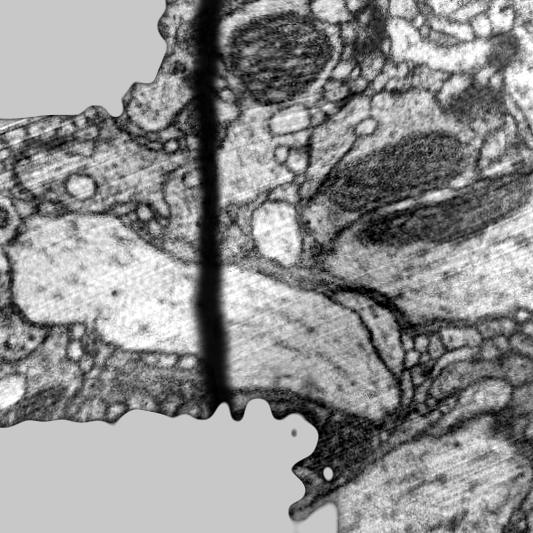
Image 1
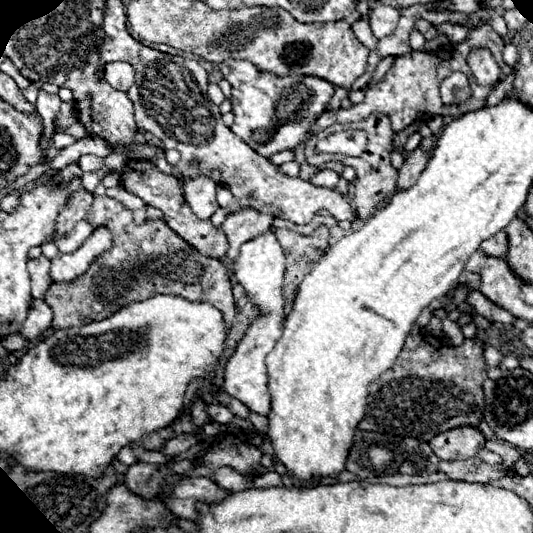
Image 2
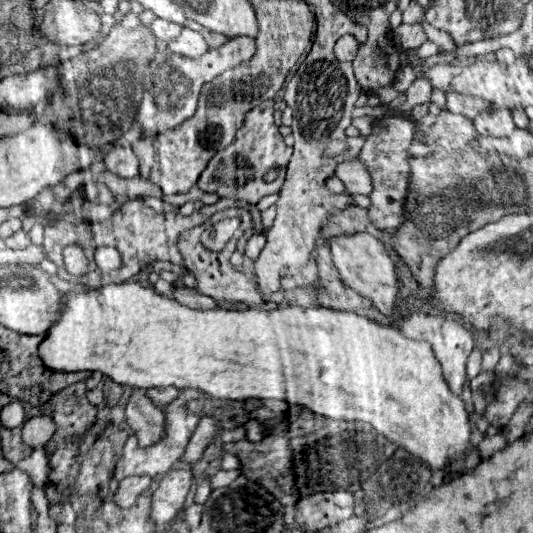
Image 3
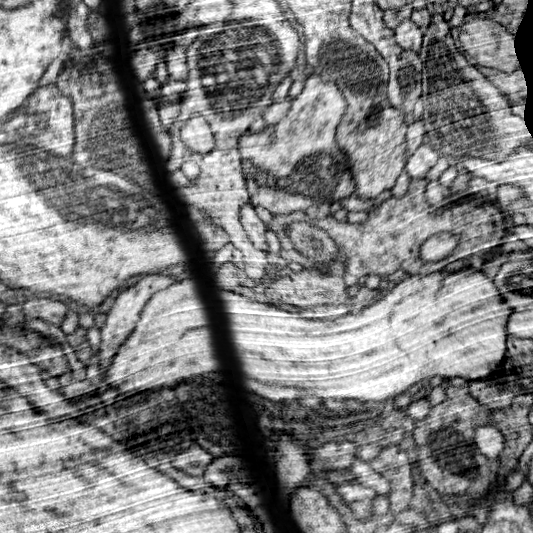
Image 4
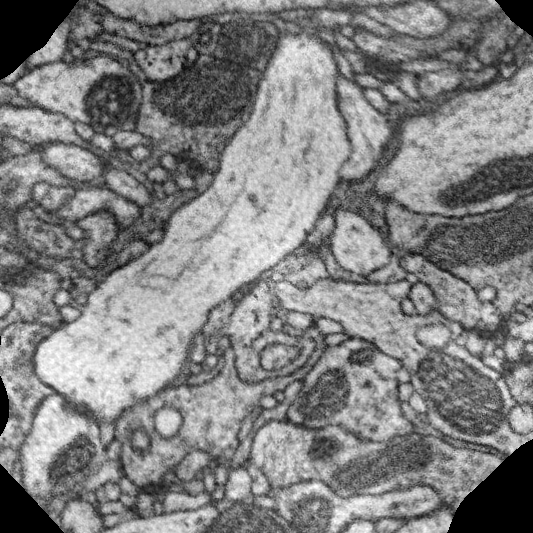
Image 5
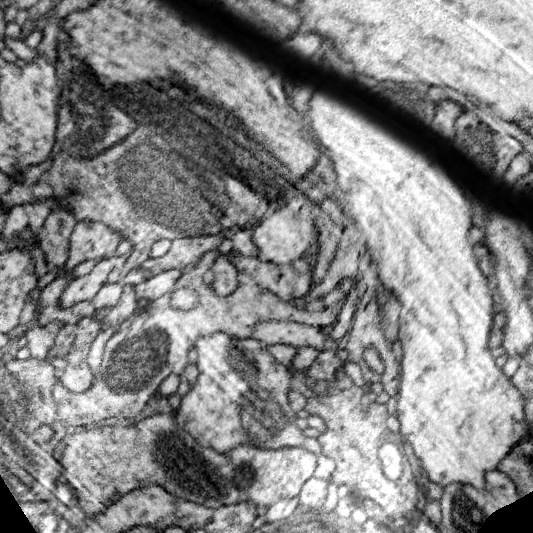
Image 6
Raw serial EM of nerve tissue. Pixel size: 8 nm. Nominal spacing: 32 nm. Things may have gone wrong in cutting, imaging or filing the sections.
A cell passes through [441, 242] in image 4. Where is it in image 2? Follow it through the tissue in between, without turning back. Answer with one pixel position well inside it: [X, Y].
[455, 89]

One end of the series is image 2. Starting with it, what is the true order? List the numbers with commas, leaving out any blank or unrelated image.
2, 3, 5, 1, 4, 6

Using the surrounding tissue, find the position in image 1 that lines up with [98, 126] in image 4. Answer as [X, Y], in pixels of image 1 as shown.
[452, 151]

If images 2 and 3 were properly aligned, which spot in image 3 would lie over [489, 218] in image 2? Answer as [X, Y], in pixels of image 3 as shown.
[152, 372]

